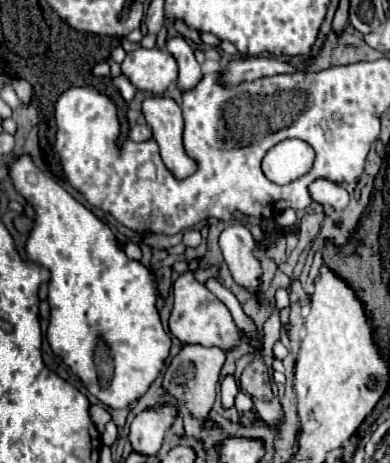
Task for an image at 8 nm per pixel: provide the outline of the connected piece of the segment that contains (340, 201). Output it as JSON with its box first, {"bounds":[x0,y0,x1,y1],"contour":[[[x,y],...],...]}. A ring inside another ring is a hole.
{"bounds":[309,180,349,210],"contour":[[[313,180],[309,184],[309,194],[313,202],[323,204],[323,206],[333,206],[335,210],[345,208],[349,202],[347,190],[337,182],[315,182]]]}

